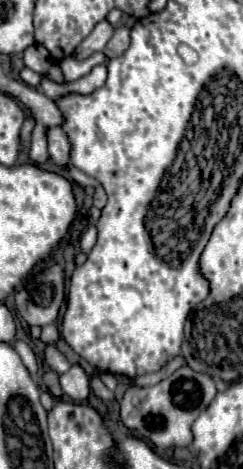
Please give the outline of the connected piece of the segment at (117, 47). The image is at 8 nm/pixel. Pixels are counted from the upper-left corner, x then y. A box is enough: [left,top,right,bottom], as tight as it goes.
[104,25,130,59]

